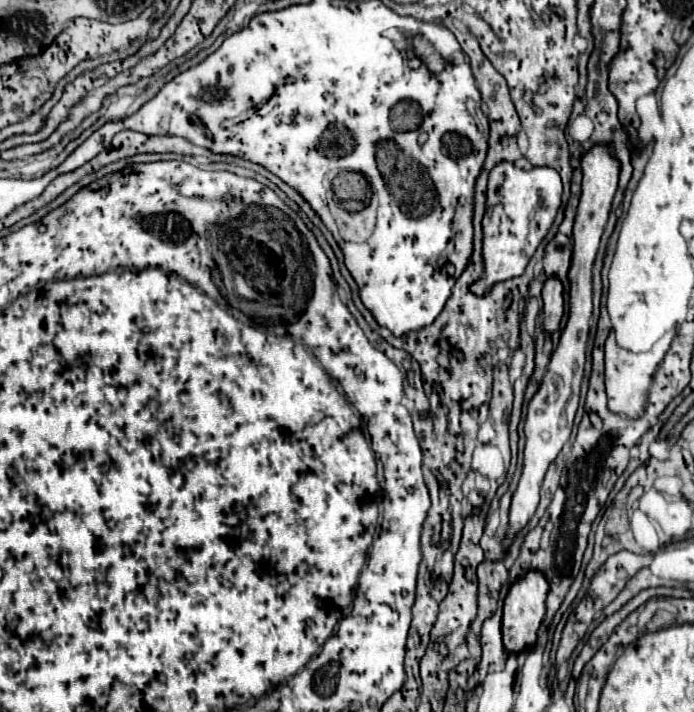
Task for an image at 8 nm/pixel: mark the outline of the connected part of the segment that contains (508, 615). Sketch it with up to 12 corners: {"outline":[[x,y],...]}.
{"outline":[[529,570],[505,598],[503,644],[535,644],[549,582]]}

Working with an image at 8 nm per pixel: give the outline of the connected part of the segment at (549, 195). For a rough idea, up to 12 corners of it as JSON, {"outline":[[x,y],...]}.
{"outline":[[489,172],[483,290],[525,272],[561,208],[561,176]]}

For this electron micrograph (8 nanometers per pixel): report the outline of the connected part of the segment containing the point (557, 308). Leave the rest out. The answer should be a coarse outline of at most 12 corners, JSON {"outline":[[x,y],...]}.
{"outline":[[551,276],[543,286],[545,330],[563,318],[563,284]]}

